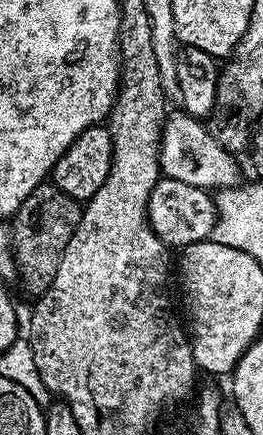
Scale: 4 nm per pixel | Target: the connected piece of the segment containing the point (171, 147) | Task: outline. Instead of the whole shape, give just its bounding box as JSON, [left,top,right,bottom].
[161,112,242,192]

